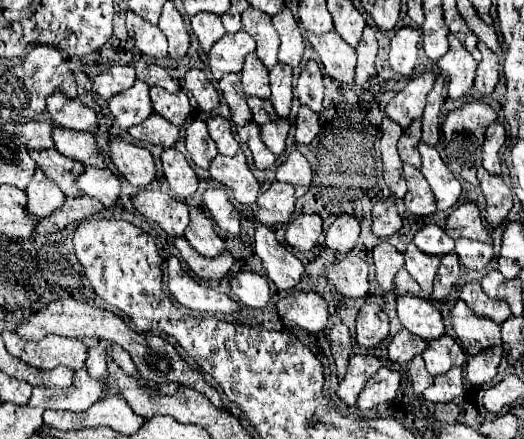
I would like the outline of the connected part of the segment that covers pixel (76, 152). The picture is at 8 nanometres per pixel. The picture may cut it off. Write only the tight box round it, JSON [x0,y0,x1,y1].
[53,127,105,167]

